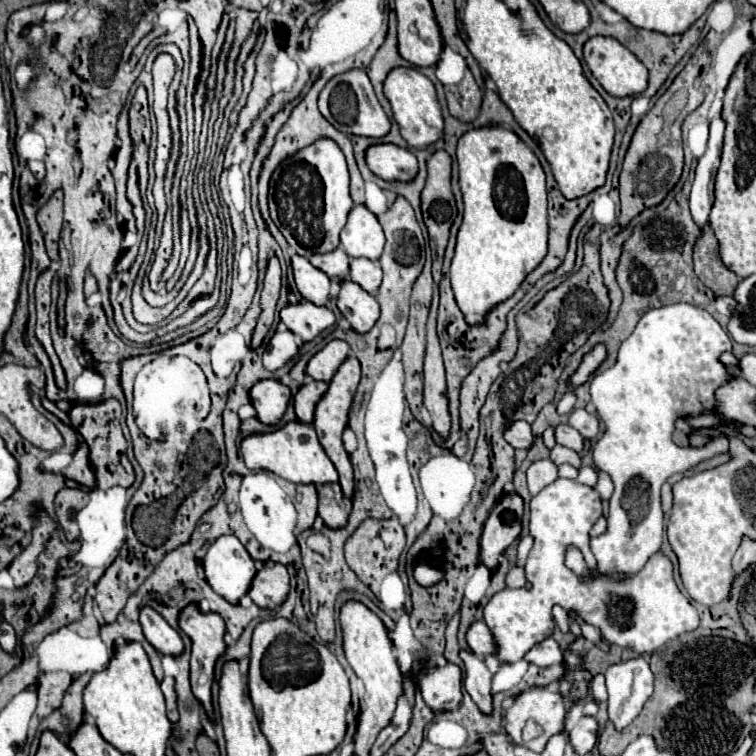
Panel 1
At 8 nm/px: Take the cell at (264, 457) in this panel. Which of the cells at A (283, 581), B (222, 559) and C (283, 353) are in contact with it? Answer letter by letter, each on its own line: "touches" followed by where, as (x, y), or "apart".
A: apart
B: apart
C: apart

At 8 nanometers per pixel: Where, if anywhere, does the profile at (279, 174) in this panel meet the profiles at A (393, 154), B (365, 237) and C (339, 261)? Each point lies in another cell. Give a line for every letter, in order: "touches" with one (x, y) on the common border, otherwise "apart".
A: apart
B: touches (345, 224)
C: touches (322, 252)

